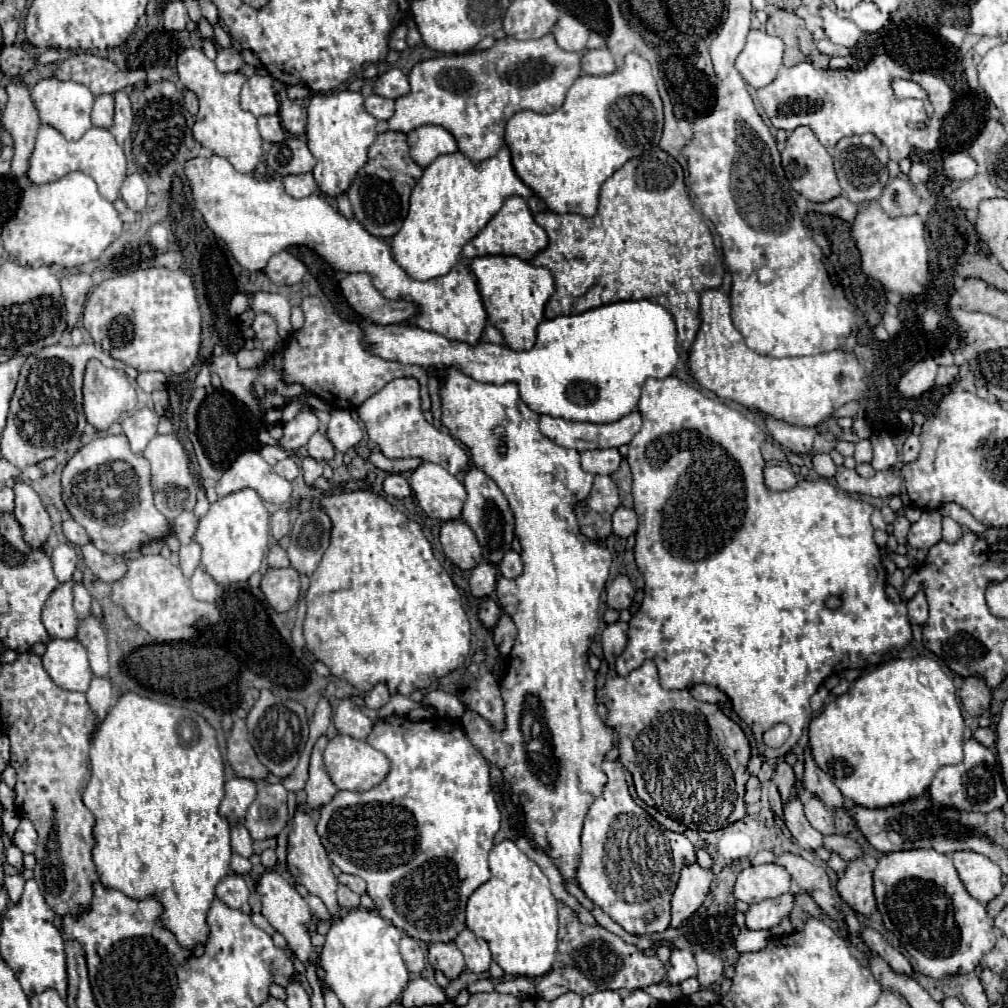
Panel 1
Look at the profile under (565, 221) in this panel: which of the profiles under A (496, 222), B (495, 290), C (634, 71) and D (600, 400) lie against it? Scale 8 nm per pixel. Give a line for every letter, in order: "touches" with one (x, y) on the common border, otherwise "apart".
A: touches (546, 235)
B: touches (553, 283)
C: touches (599, 190)
D: touches (630, 300)

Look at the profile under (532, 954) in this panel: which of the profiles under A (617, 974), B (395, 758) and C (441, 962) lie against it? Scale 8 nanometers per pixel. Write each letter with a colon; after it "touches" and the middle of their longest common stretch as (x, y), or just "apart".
A: touches (557, 944)
B: touches (479, 885)
C: apart

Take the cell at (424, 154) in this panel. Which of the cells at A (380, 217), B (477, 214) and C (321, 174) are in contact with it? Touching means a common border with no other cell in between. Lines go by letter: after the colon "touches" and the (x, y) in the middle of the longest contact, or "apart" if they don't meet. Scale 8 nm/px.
A: touches (410, 154)
B: touches (440, 155)
C: apart

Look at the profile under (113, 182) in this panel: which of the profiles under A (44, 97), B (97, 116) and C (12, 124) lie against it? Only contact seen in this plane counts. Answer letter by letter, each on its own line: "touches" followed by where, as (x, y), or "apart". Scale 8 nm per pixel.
A: touches (63, 135)
B: touches (100, 127)
C: touches (32, 150)

